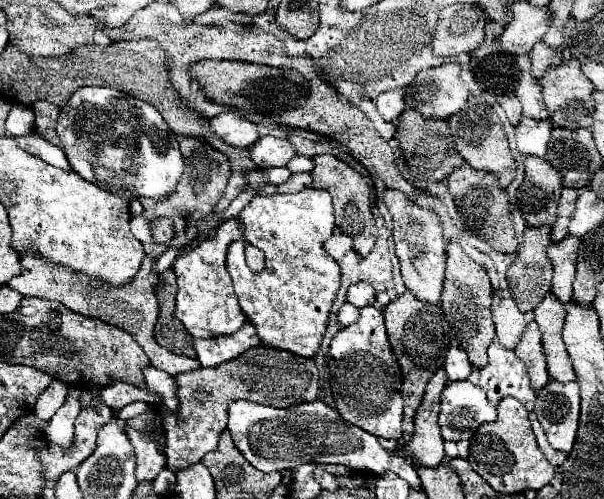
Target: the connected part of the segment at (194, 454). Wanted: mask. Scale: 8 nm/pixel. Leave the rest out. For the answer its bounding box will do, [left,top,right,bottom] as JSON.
[165,345,319,471]

